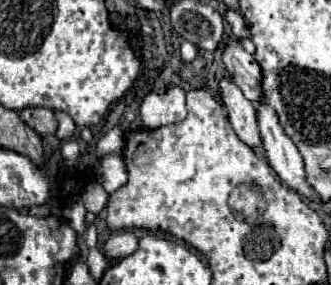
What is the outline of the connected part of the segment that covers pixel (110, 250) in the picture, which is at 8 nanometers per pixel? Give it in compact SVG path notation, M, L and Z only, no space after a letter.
M115 231L103 245L103 255L107 261L123 259L137 249L137 237L131 231Z

